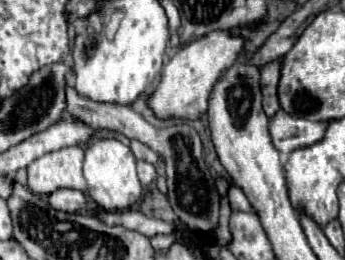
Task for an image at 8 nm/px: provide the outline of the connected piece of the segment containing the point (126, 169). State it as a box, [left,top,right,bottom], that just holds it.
[83,138,143,210]

